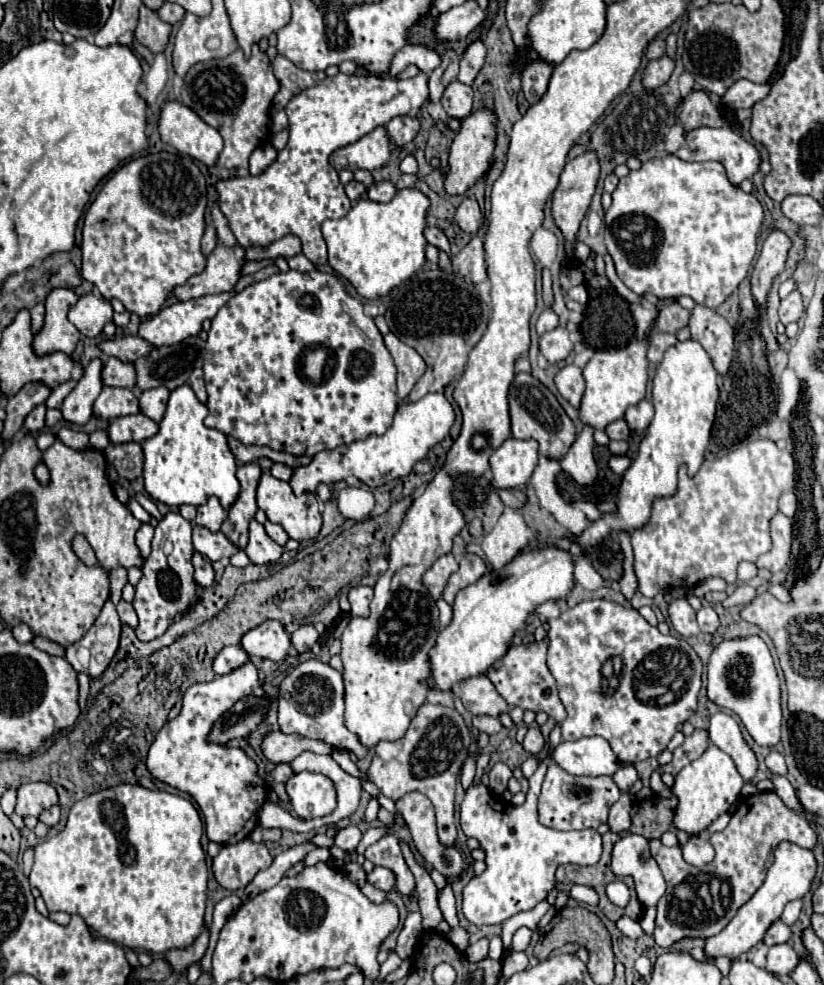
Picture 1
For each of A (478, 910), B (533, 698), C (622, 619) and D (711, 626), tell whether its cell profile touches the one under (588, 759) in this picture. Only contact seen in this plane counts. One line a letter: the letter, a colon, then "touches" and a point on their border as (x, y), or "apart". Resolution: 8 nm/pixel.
A: touches (554, 749)
B: apart
C: touches (601, 737)
D: apart

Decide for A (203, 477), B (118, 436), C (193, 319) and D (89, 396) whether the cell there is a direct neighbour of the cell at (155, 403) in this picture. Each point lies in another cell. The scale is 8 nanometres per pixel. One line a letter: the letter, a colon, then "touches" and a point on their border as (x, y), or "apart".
A: touches (165, 406)
B: touches (148, 417)
C: apart
D: apart

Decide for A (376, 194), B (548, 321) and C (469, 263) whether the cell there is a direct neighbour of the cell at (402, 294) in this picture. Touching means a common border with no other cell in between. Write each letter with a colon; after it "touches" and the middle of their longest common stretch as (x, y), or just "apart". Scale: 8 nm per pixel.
A: apart
B: apart
C: touches (464, 276)

